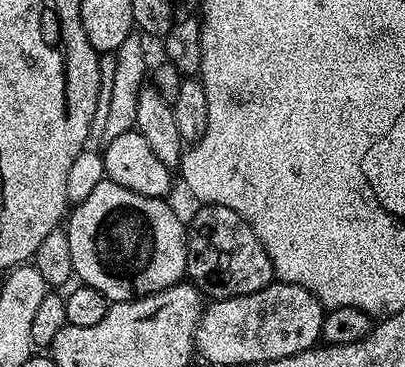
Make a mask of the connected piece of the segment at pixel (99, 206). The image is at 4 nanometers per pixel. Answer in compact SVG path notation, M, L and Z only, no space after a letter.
M102 179L88 198L73 205L64 224L68 234L68 246L72 250L75 277L85 287L100 290L100 294L104 294L110 302L151 296L179 283L186 276L188 228L184 220L181 220L166 203L165 199L148 198L144 194L124 190L124 186Z

